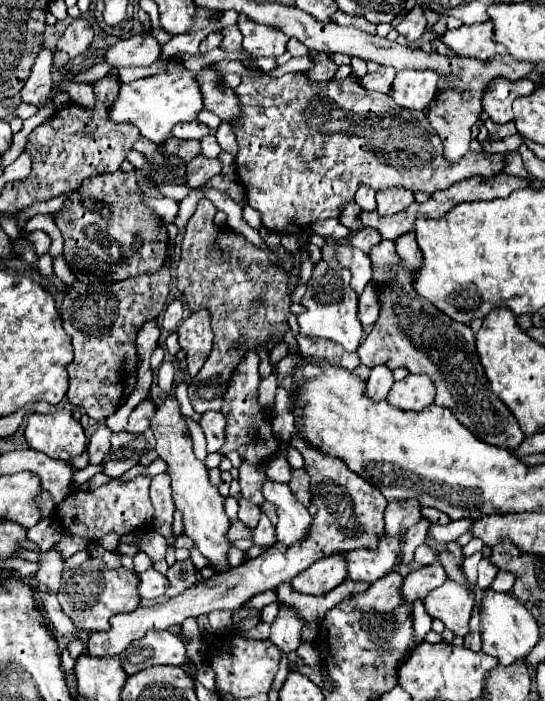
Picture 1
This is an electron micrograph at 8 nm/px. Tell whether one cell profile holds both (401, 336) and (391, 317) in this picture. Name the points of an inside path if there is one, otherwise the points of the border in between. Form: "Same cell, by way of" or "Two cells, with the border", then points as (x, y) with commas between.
Same cell, by way of (390, 328)

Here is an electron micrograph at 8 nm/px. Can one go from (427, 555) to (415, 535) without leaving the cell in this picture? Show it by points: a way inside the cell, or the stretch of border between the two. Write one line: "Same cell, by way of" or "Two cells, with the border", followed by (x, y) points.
Two cells, with the border (414, 561), (415, 550), (421, 544), (424, 543)

